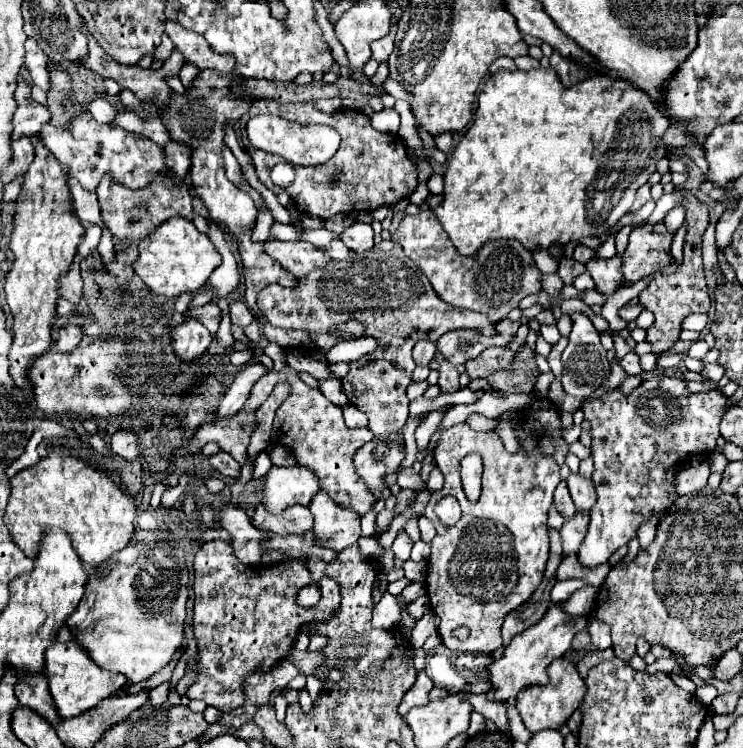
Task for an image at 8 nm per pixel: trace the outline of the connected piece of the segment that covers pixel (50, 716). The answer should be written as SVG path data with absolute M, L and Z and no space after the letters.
M43 674L39 676L25 676L15 684L15 694L19 698L19 704L25 708L31 708L35 714L45 718L53 728L57 728L63 718L59 716L53 698L49 694L47 678Z

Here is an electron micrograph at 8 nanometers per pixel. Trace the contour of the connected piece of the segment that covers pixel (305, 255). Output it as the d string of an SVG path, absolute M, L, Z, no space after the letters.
M269 240L265 244L265 248L295 278L303 278L303 276L307 276L309 272L313 272L317 268L329 266L329 262L331 262L331 256L321 248L315 248L311 242Z

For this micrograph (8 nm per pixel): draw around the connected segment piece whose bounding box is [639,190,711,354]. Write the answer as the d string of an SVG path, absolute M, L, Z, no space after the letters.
M681 190L681 192L683 192L681 206L687 208L685 212L687 234L685 234L685 246L683 246L683 262L677 268L677 272L669 276L657 275L649 284L649 288L645 288L639 296L639 302L655 314L655 322L651 324L651 328L647 328L647 340L653 344L655 354L669 350L675 344L681 332L681 322L689 314L703 314L711 306L705 274L703 274L703 264L701 264L701 236L709 224L709 208L691 190Z

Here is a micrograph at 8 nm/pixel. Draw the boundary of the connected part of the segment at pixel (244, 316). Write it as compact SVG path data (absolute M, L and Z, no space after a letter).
M239 300L239 302L231 304L231 322L233 322L235 326L245 328L245 326L249 326L253 320L255 320L255 318L253 318L251 310L245 306L245 302Z

